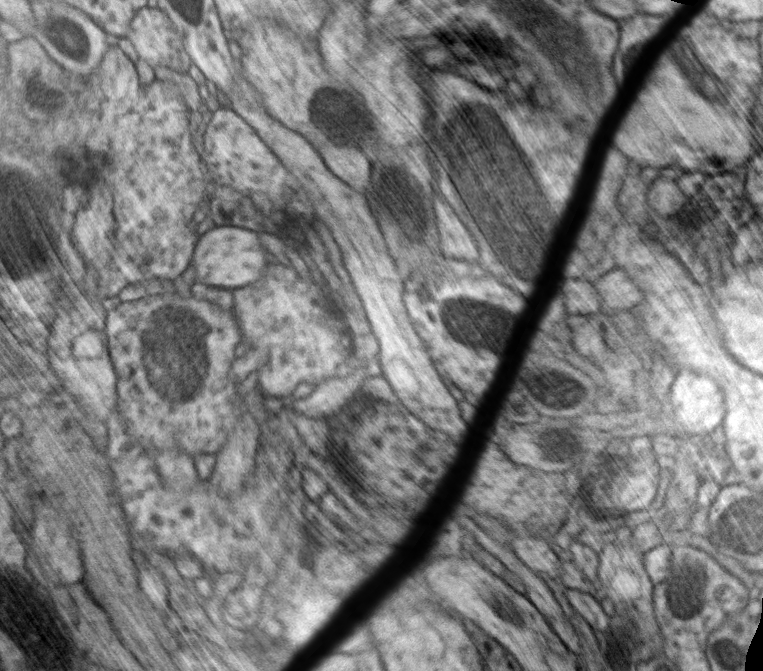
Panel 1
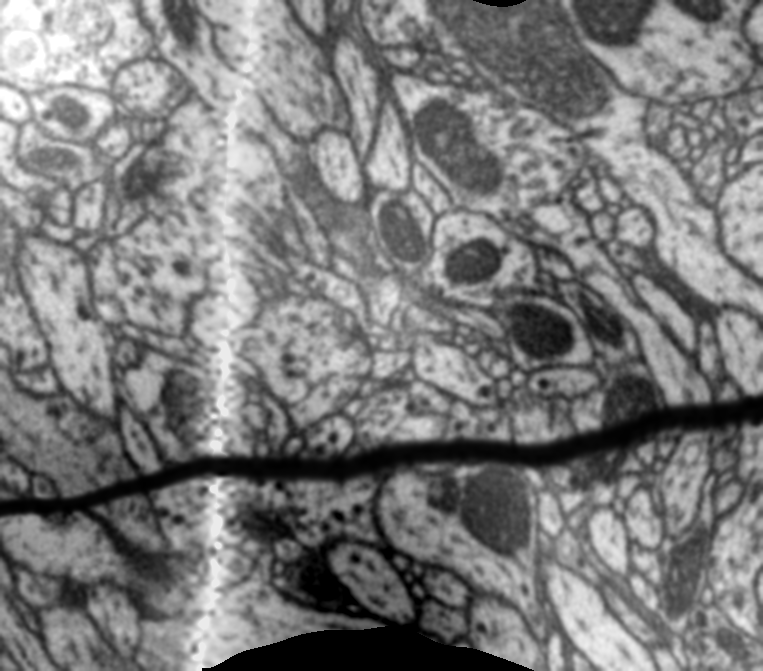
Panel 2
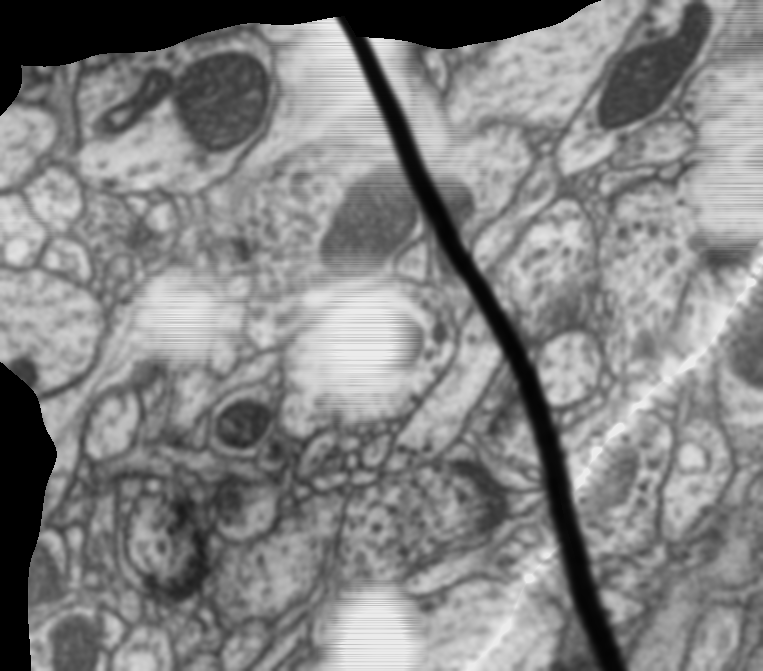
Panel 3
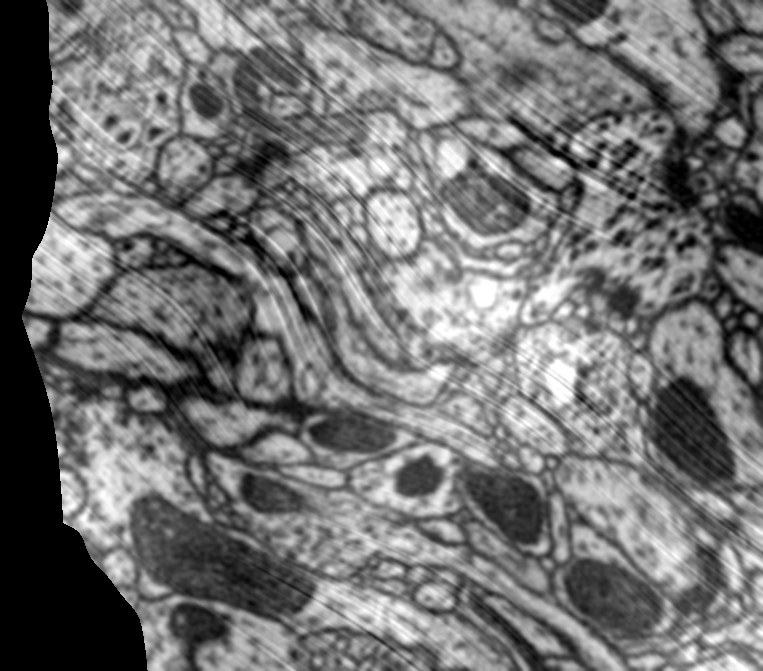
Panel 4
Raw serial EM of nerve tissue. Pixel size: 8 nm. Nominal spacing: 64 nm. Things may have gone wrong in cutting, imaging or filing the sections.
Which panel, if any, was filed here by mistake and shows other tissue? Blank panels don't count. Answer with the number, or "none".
none

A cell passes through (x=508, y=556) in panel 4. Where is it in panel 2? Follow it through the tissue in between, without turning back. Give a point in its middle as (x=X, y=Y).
(x=612, y=335)

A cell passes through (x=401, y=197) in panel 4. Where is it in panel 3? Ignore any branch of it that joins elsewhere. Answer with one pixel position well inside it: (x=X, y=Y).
(x=564, y=370)

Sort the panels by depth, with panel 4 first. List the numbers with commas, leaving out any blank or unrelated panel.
4, 2, 1, 3

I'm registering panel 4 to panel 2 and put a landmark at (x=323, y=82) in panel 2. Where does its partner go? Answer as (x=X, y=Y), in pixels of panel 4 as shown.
(x=204, y=372)

